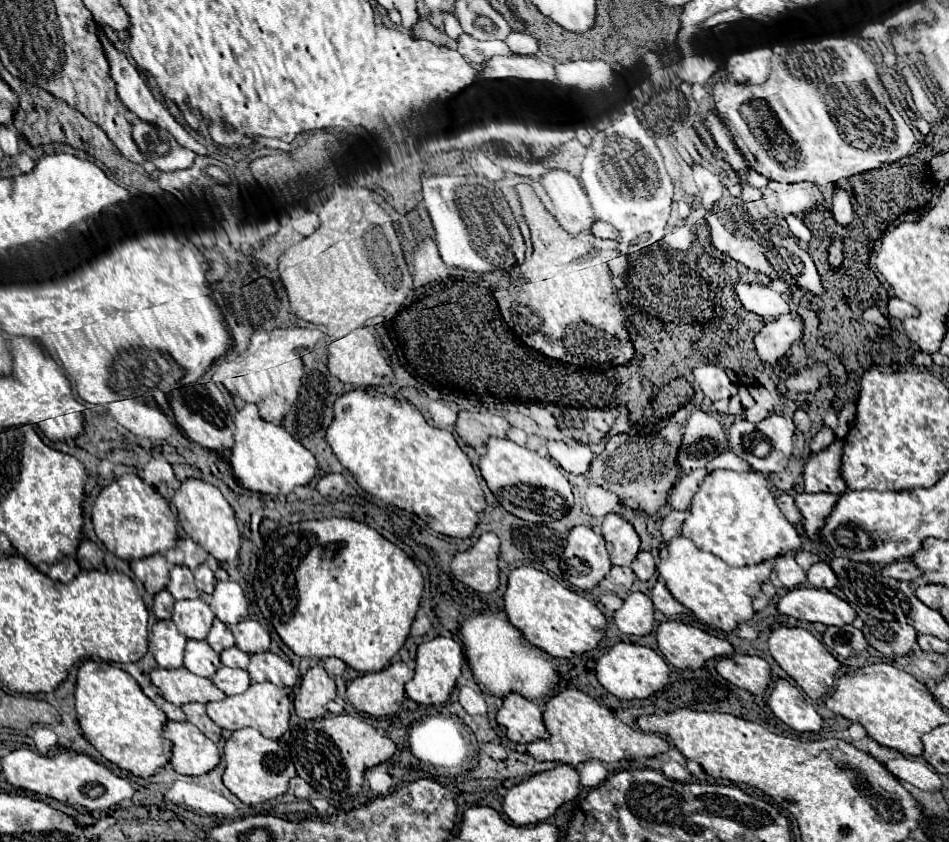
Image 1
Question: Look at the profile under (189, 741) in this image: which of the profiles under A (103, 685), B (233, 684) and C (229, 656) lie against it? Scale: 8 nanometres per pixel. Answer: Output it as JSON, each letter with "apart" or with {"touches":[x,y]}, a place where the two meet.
{"A":{"touches":[169,739]},"B":"apart","C":"apart"}

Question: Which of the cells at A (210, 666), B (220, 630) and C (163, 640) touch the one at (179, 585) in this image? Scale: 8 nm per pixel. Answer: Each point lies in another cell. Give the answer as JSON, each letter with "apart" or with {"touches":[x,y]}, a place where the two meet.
{"A":"apart","B":"apart","C":"apart"}

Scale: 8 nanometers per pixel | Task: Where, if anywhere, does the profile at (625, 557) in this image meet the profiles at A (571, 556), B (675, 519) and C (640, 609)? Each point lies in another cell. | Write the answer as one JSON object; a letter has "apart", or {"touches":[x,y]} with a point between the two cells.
{"A":{"touches":[606,549]},"B":"apart","C":"apart"}

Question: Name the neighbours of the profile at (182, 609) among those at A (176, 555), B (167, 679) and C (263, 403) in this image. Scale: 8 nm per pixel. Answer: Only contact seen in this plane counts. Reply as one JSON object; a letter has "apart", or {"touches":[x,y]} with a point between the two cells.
{"A":"apart","B":"apart","C":"apart"}

